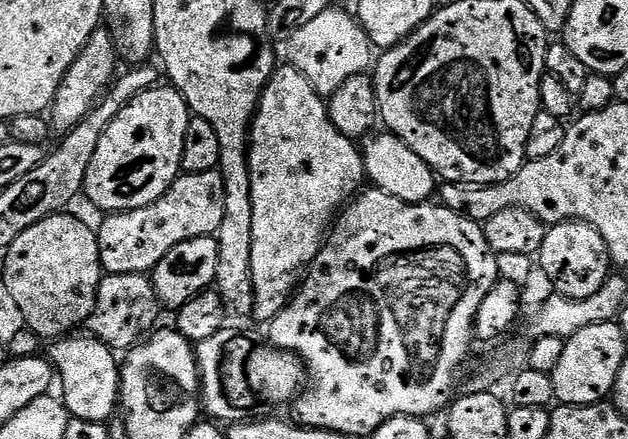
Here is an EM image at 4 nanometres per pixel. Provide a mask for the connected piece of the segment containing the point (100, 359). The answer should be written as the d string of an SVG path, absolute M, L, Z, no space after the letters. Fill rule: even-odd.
M73 335L65 337L55 342L52 342L47 355L54 364L54 368L57 370L59 378L59 389L63 391L61 394L62 404L65 409L68 410L70 416L74 420L83 422L103 422L107 423L116 412L120 400L120 362L118 356L114 353L114 350L110 349L108 345L105 345L102 341L98 340L92 335L84 335L85 337L79 337Z

